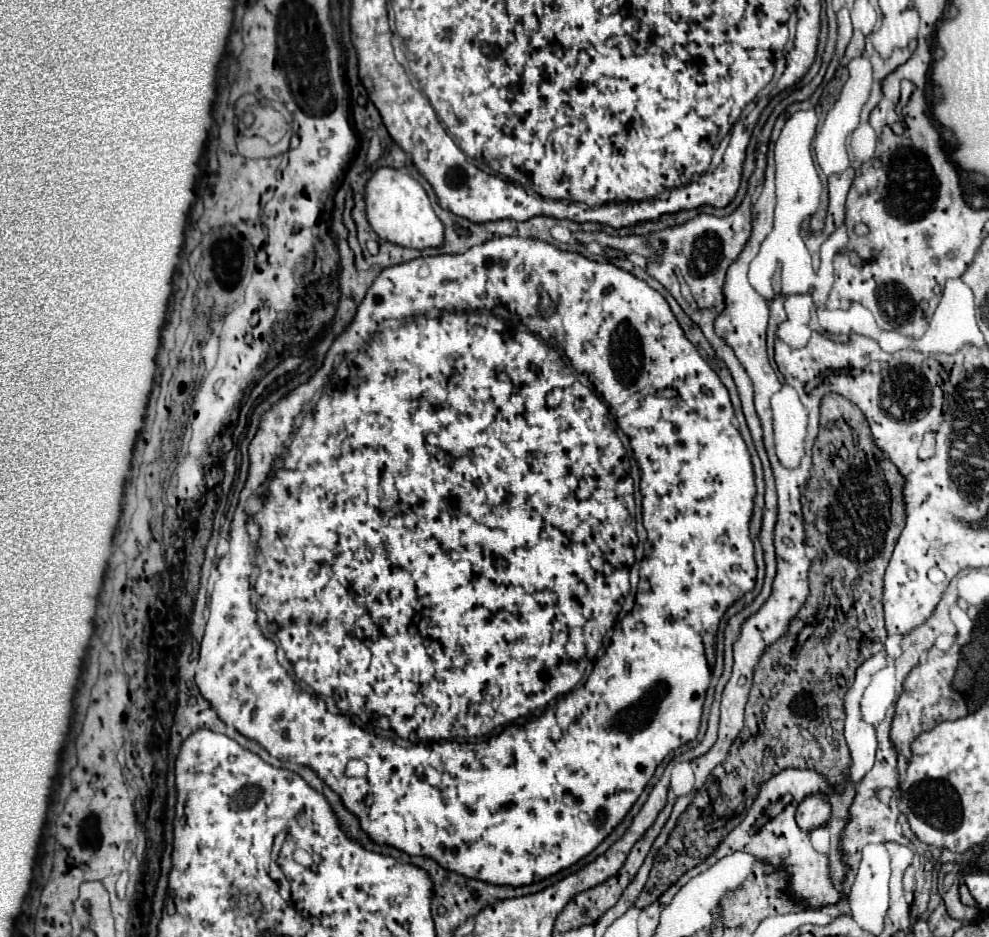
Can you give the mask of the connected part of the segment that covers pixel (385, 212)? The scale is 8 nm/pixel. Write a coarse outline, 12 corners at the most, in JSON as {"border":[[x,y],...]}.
{"border":[[382,166],[366,218],[380,238],[442,246],[444,226],[412,176]]}

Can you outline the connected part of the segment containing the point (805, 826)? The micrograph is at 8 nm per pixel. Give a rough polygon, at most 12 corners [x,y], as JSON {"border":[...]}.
{"border":[[822,792],[806,796],[796,810],[802,830],[830,820],[830,802]]}

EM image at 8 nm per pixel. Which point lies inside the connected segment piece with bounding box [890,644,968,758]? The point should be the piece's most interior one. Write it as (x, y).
(927, 698)

